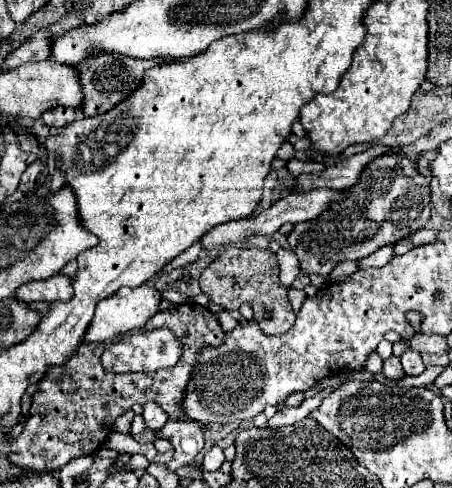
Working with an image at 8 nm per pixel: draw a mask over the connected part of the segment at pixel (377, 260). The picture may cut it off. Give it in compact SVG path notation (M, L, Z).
M390 244L390 246L380 248L380 252L368 256L368 260L358 260L358 266L360 268L380 268L380 266L388 264L392 258L394 258L394 246Z

